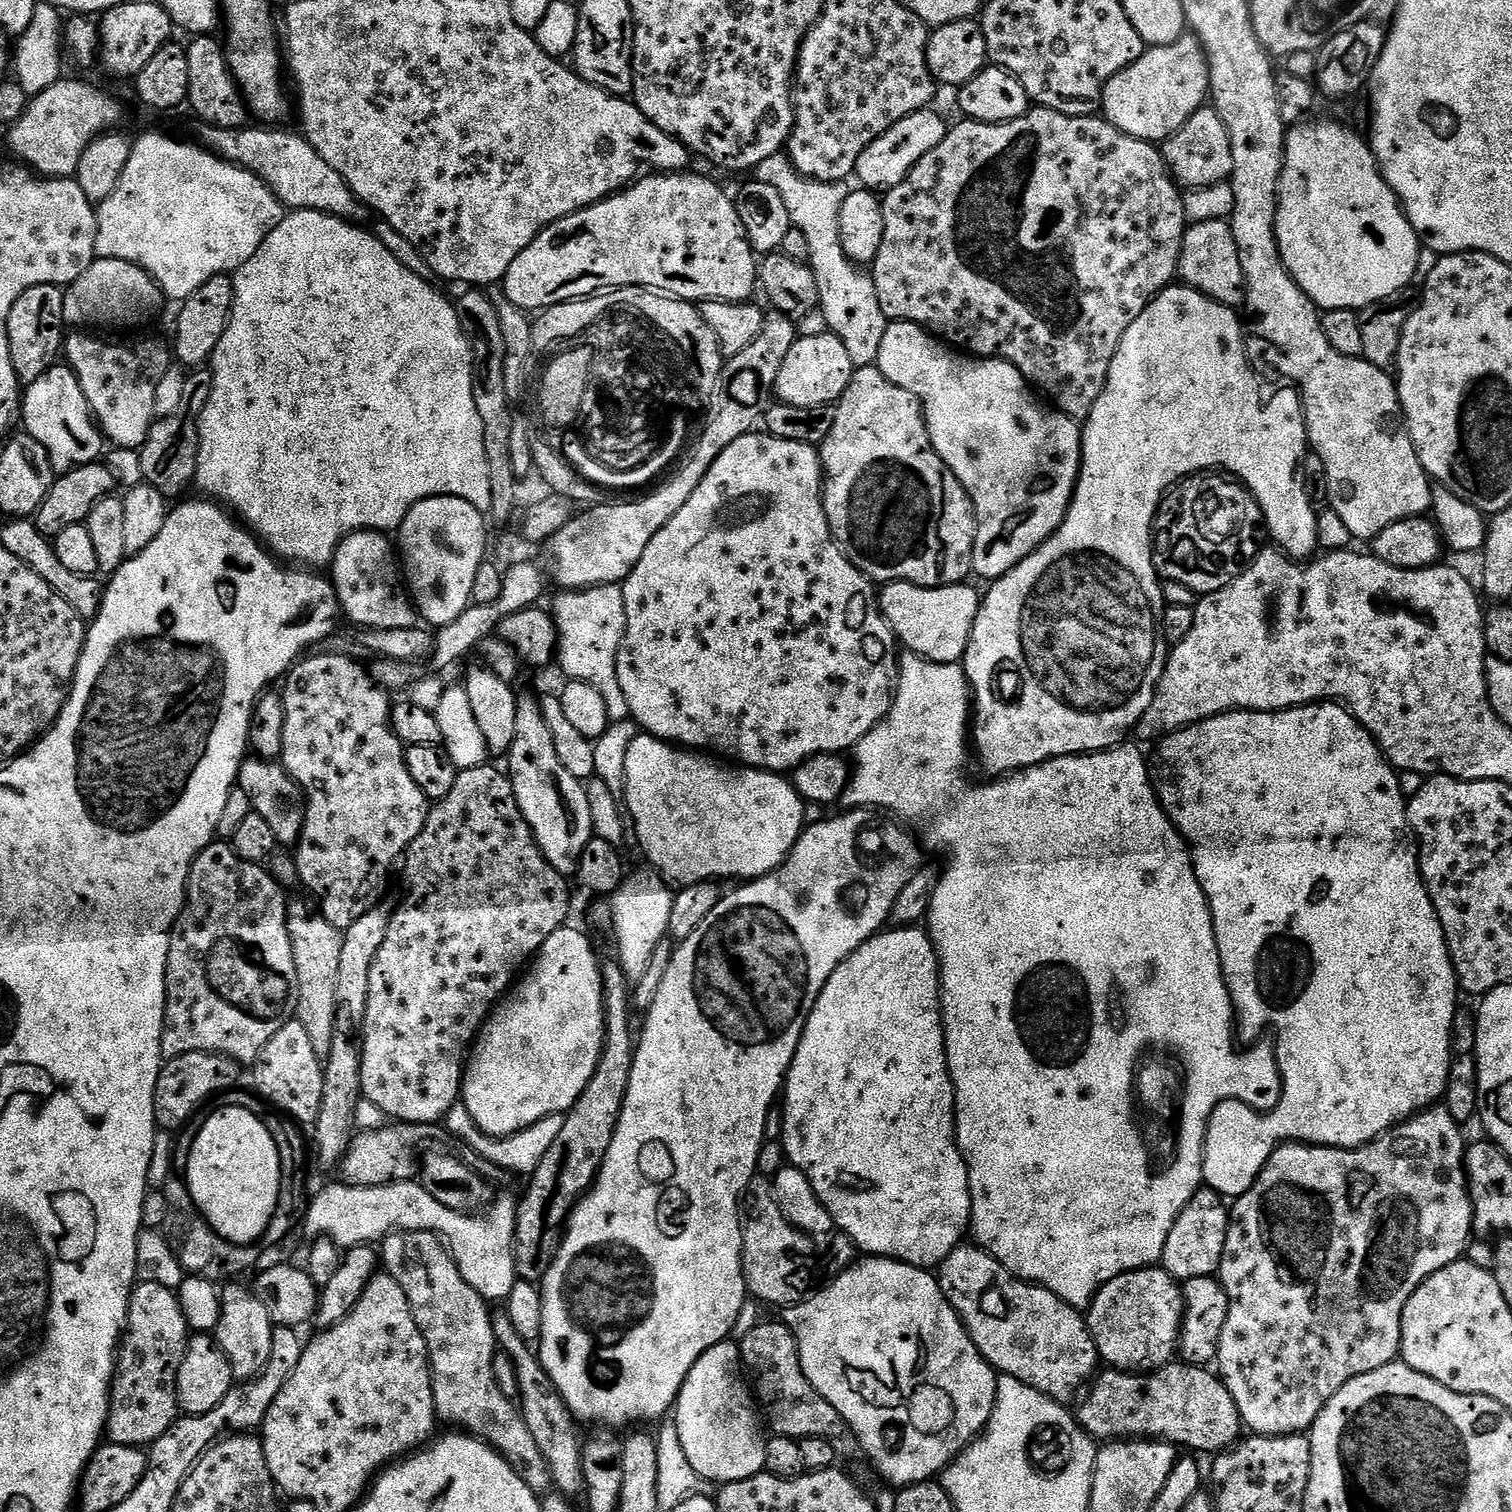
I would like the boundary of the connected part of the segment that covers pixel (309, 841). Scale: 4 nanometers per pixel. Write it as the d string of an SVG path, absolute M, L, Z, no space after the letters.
M316 654L305 655L299 662L293 664L288 669L286 679L283 681L285 684L282 695L286 710L286 726L282 726L282 750L279 759L306 797L302 834L299 844L294 848L294 852L296 852L296 854L294 853L294 861L297 866L297 874L300 876L300 884L303 887L308 887L320 899L320 907L318 908L325 919L336 928L343 930L354 926L354 922L358 922L358 918L362 918L362 914L366 914L373 906L381 903L380 891L383 890L384 884L380 879L391 870L392 863L396 859L397 863L407 853L414 838L418 838L430 811L430 801L427 796L422 794L422 790L418 790L414 778L410 778L410 770L406 766L406 758L404 757L406 745L392 728L393 701L388 700L389 693L376 683L367 667L363 668L358 661L351 660L348 656L312 655Z

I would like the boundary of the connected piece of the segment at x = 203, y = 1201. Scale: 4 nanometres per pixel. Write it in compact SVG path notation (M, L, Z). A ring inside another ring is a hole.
M220 1108L217 1112L210 1113L209 1116L205 1118L204 1125L200 1128L200 1133L192 1140L192 1149L188 1152L188 1176L186 1175L186 1183L197 1210L201 1213L206 1223L208 1223L222 1239L238 1245L255 1245L267 1231L268 1223L271 1222L275 1208L278 1207L281 1202L279 1194L279 1150L278 1146L275 1145L274 1138L271 1136L271 1127L269 1127L268 1124L264 1125L248 1108Z

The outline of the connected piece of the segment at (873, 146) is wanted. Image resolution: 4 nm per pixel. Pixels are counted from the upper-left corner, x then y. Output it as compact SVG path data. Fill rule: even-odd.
M927 107L921 112L902 118L902 122L890 126L886 134L874 138L874 142L870 142L866 150L862 150L862 158L858 158L854 176L864 183L861 185L867 191L883 194L898 186L898 182L902 182L906 174L910 174L912 167L922 158L926 158L926 154L930 154L930 150L934 150L934 146L938 146L942 138L946 138L949 121L944 121L938 113L932 111L931 107Z

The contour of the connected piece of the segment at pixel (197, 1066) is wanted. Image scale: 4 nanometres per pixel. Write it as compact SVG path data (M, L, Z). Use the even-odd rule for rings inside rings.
M191 1052L167 1061L160 1069L158 1086L154 1094L154 1114L156 1115L157 1129L171 1134L175 1133L175 1128L182 1127L195 1114L196 1107L203 1100L210 1099L215 1092L224 1092L227 1088L234 1087L240 1080L240 1072L242 1072L242 1065L239 1062L231 1060L228 1056L220 1056L217 1052Z

